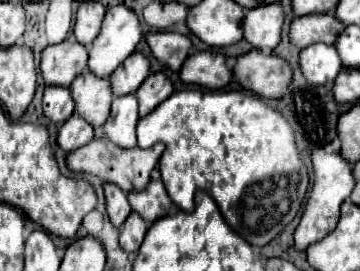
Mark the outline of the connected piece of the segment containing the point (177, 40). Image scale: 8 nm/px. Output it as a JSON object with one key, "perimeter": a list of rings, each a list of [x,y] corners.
{"perimeter":[[[151,32],[145,36],[145,40],[151,48],[151,54],[161,64],[167,64],[167,68],[173,72],[181,68],[191,48],[191,40],[177,32]]]}

